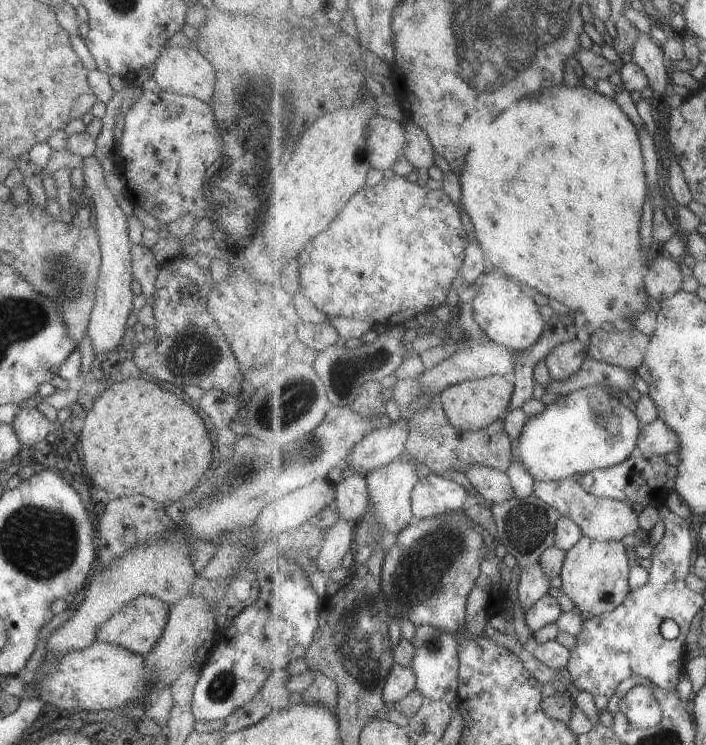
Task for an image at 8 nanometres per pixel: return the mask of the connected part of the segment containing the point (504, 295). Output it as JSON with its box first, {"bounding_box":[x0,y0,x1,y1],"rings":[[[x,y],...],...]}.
{"bounding_box":[473,269,548,351],"rings":[[[494,269],[490,274],[483,275],[477,284],[478,294],[473,301],[476,320],[493,342],[519,351],[532,348],[540,342],[546,332],[548,316],[542,316],[541,306],[534,301],[533,296],[522,290],[516,279]]]}

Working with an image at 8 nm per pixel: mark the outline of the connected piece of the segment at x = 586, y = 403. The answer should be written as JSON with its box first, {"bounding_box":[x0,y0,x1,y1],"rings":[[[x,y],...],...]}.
{"bounding_box":[514,386,643,482],"rings":[[[588,386],[560,396],[556,402],[548,404],[546,412],[534,416],[528,422],[520,444],[514,447],[515,461],[524,462],[524,466],[528,466],[528,470],[540,482],[562,482],[566,478],[574,477],[575,474],[610,468],[628,460],[639,449],[639,438],[643,433],[640,416],[607,390],[608,388],[604,386]]]}

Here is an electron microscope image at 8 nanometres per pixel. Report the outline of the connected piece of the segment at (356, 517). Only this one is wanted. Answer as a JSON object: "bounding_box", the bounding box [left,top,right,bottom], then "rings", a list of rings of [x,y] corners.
{"bounding_box":[335,475,373,524],"rings":[[[350,475],[337,487],[338,498],[335,505],[340,511],[341,518],[357,524],[366,516],[368,506],[373,501],[370,500],[369,479]]]}

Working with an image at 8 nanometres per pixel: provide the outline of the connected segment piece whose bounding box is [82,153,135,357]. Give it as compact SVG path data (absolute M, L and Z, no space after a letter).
M94 153L86 158L82 157L84 164L82 170L84 174L85 188L94 200L96 211L96 230L98 230L99 244L101 248L100 278L98 278L98 290L96 290L96 302L92 308L90 324L87 330L88 337L93 348L94 357L98 354L112 352L118 346L124 346L128 338L127 322L131 312L134 311L132 301L132 250L133 242L128 238L128 221L126 213L122 211L116 196L106 186L105 171Z

